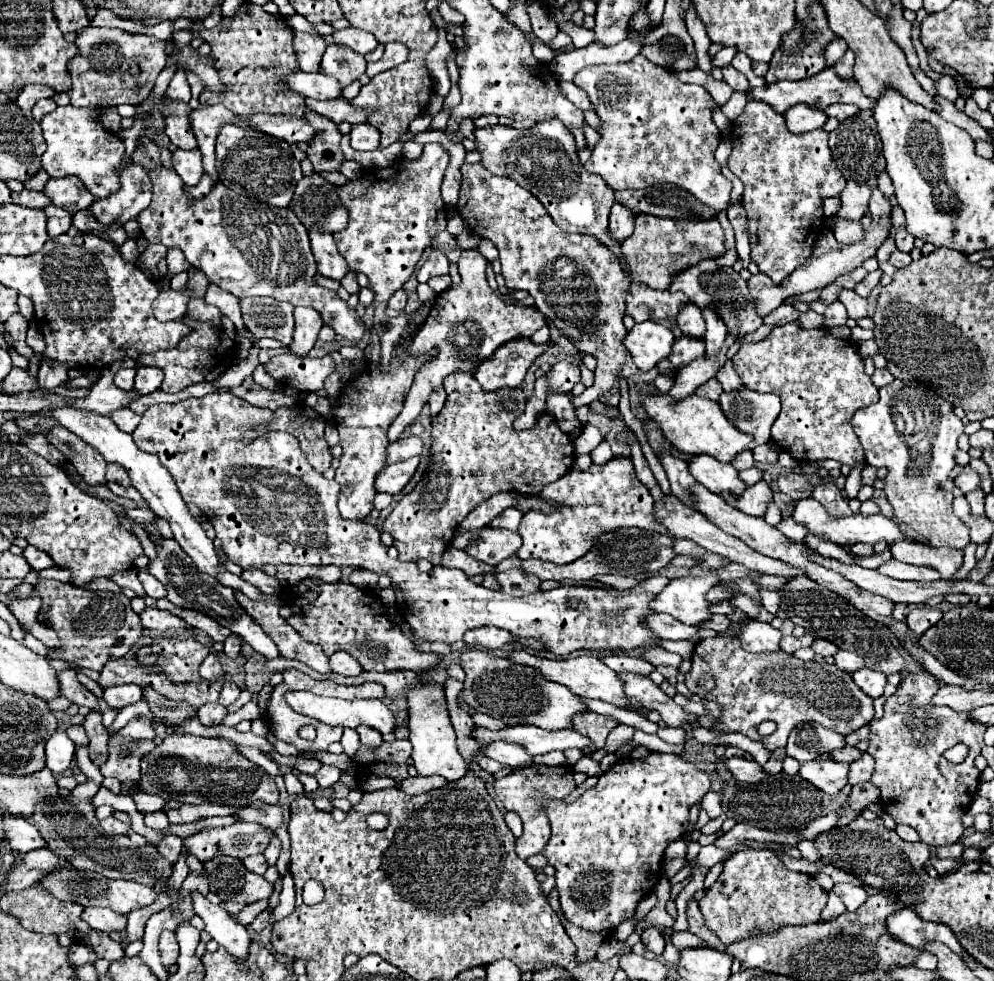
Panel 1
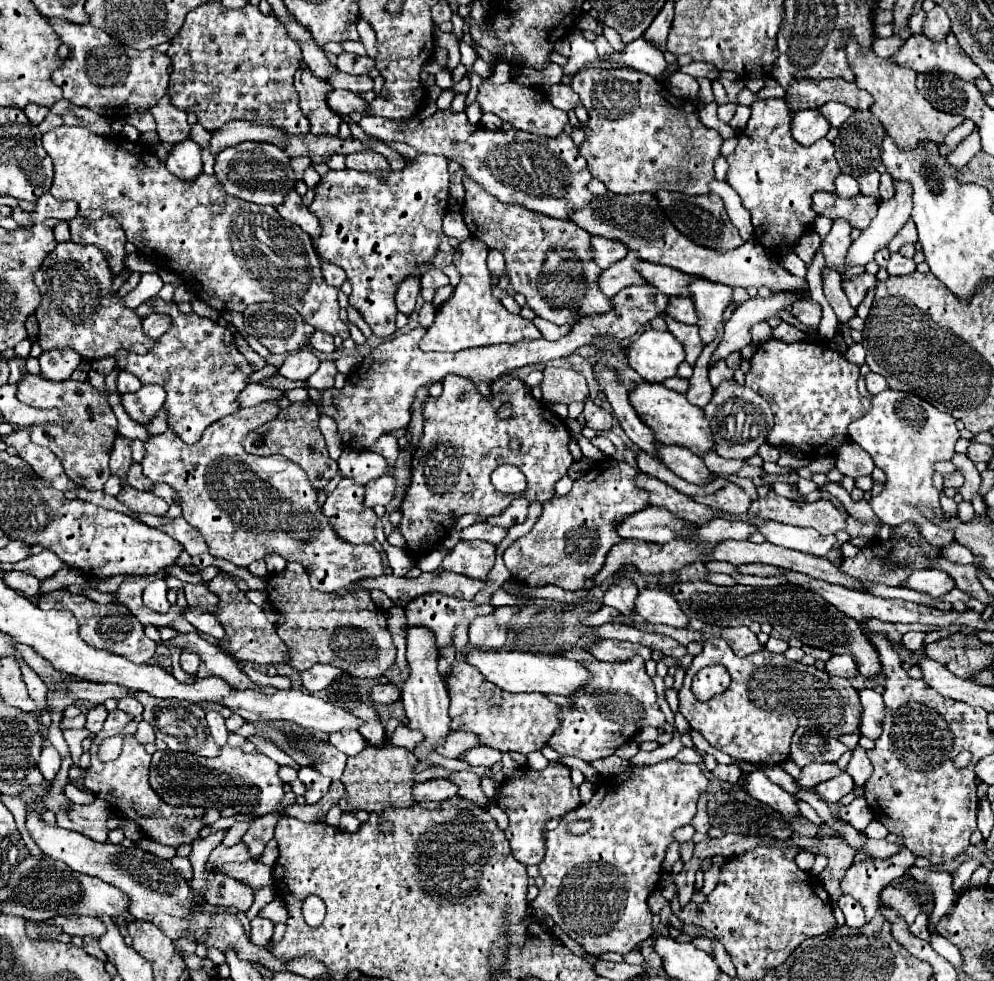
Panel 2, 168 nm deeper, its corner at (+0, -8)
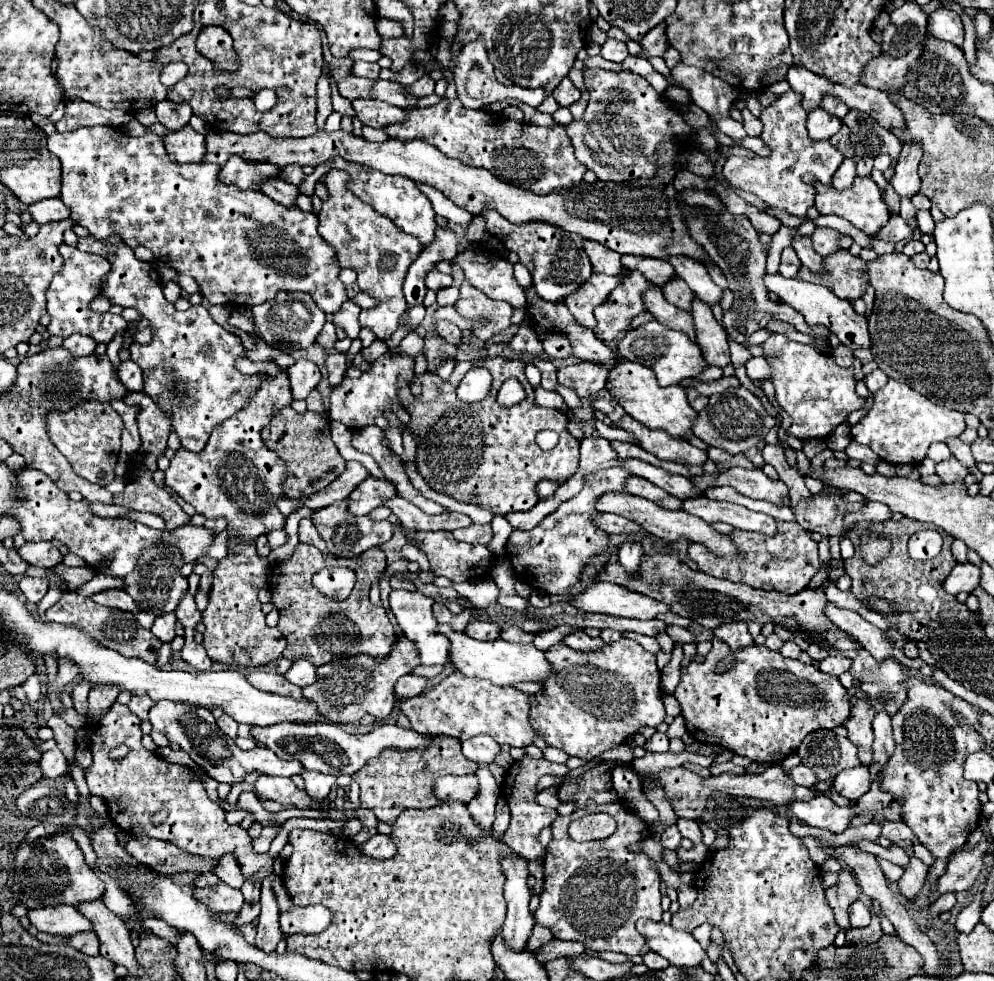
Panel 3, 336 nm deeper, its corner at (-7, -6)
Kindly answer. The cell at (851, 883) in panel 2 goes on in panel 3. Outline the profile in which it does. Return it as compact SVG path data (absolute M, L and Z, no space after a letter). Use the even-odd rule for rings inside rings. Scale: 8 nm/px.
M872 911L872 923L864 929L852 929L846 933L846 943L876 943L882 937L882 929L880 929L880 919L878 913Z

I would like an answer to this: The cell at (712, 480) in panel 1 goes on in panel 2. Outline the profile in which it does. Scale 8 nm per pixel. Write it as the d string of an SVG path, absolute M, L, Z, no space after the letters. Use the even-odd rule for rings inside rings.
M659 445L659 457L661 461L681 479L695 483L695 485L705 485L713 481L713 471L709 471L703 463L701 457L697 457L693 451L687 447L675 447L675 445Z

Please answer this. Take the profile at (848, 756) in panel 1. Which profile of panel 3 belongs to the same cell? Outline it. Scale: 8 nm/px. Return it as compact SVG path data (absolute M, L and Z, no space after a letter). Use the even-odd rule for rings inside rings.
M802 763L790 771L786 771L788 777L792 777L792 781L796 781L796 785L804 785L804 787L814 787L816 785L816 775L812 773L812 769L804 767Z

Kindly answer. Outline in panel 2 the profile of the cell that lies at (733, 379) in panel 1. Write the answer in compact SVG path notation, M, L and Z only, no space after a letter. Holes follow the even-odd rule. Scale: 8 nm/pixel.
M725 361L709 367L709 381L713 387L719 387L723 381L731 381L731 379L733 379L733 369L729 369Z

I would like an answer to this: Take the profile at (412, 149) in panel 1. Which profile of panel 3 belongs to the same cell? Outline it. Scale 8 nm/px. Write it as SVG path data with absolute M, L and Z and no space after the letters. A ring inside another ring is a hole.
M366 125L362 128L362 136L372 142L384 142L388 137L383 129L374 129Z

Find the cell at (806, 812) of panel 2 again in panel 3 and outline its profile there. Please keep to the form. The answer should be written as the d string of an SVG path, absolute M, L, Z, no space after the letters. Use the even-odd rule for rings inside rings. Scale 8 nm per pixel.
M862 840L859 842L851 841L850 843L851 845L854 845L854 847L858 847L858 849L862 849L862 851L872 853L875 856L900 866L903 870L906 869L909 863L909 857L904 853L904 850L897 845L894 845L893 850L890 850L868 840Z

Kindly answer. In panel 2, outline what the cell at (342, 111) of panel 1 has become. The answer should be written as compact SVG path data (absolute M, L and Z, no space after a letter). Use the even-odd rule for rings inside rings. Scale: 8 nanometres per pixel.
M437 111L423 121L417 117L407 121L389 121L385 117L363 115L359 127L369 137L381 141L401 141L415 147L419 153L455 159L473 181L497 199L529 207L531 211L555 219L569 221L569 213L589 207L595 199L595 195L587 189L587 183L593 179L587 163L579 155L571 137L565 133L557 137L539 137L517 129L487 131L483 127L473 127L465 113L451 111Z

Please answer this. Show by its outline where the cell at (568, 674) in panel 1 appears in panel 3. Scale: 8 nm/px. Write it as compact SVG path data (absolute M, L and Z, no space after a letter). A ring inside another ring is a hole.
M436 625L436 631L448 637L450 661L466 677L488 679L496 685L514 685L518 681L544 681L552 675L552 665L546 661L544 651L538 651L532 643L508 643L502 639L476 641L462 631L454 631L450 625Z

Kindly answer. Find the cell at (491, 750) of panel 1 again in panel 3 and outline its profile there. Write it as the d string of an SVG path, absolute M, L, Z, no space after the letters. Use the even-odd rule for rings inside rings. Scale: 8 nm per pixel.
M476 735L462 741L462 753L474 763L492 763L492 759L500 753L500 745L488 735Z

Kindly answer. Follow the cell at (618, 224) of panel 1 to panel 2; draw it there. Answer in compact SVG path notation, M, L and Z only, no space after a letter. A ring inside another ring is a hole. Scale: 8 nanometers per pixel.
M595 235L591 239L591 245L593 245L593 259L601 269L607 269L609 265L627 255L627 247L617 239L605 239Z

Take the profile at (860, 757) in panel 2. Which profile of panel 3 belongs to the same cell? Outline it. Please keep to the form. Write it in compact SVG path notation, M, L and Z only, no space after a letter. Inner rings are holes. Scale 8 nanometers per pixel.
M852 685L848 689L848 697L852 703L850 709L850 717L848 721L844 721L844 727L848 729L848 739L858 747L858 757L862 761L862 765L870 765L872 761L872 717L876 715L876 711L860 697L858 687Z

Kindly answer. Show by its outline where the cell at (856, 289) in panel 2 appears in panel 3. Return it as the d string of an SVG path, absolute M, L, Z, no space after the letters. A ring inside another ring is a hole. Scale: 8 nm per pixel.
M842 249L840 253L832 253L832 257L822 257L822 259L826 271L824 275L816 275L808 267L802 267L796 279L820 283L832 289L838 297L848 301L854 301L864 295L868 287L868 273L866 273L866 263L860 257Z

